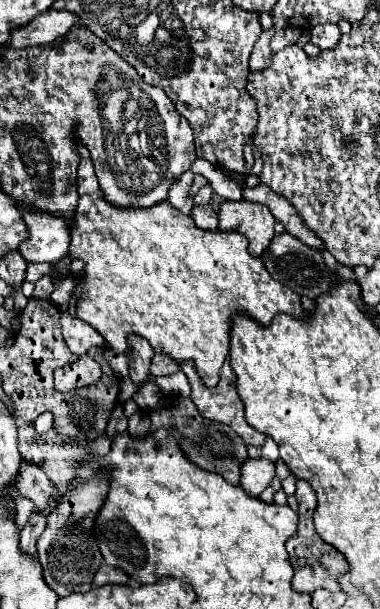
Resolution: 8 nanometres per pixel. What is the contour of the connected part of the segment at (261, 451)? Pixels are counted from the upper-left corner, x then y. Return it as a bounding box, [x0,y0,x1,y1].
[249,438,279,462]

